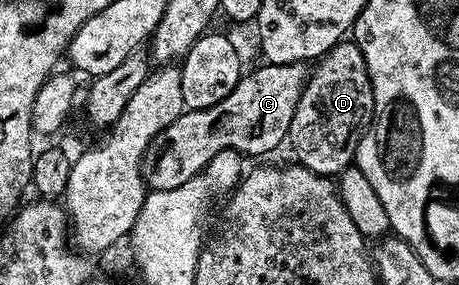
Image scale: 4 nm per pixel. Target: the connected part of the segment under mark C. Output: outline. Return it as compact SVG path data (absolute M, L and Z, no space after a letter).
M300 61L280 65L266 63L263 66L252 72L249 70L220 103L208 108L185 110L152 141L142 161L142 175L149 190L170 190L180 187L190 177L203 170L219 151L232 148L251 157L268 153L287 140L292 116L295 115L296 105L303 93L310 69L305 62Z

